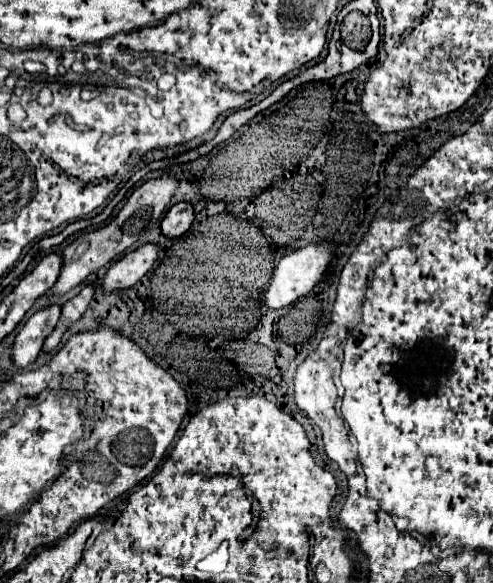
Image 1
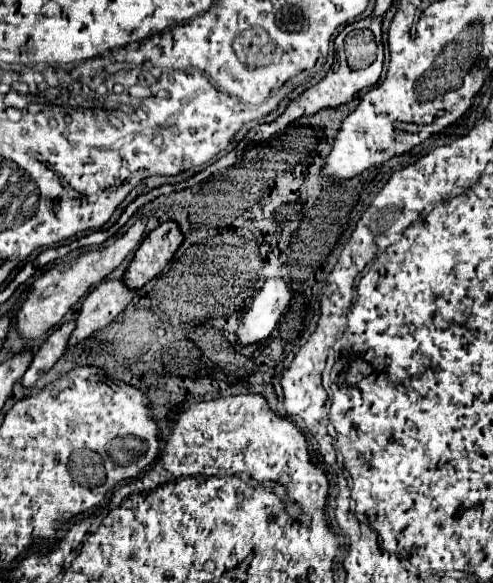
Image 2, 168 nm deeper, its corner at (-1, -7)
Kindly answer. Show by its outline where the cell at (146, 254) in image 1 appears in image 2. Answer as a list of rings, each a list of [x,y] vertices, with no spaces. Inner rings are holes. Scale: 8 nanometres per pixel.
[[[121,279],[99,283],[83,301],[69,347],[77,345],[97,329],[109,325],[127,307],[127,303],[135,297],[135,293],[137,291],[129,289]]]

